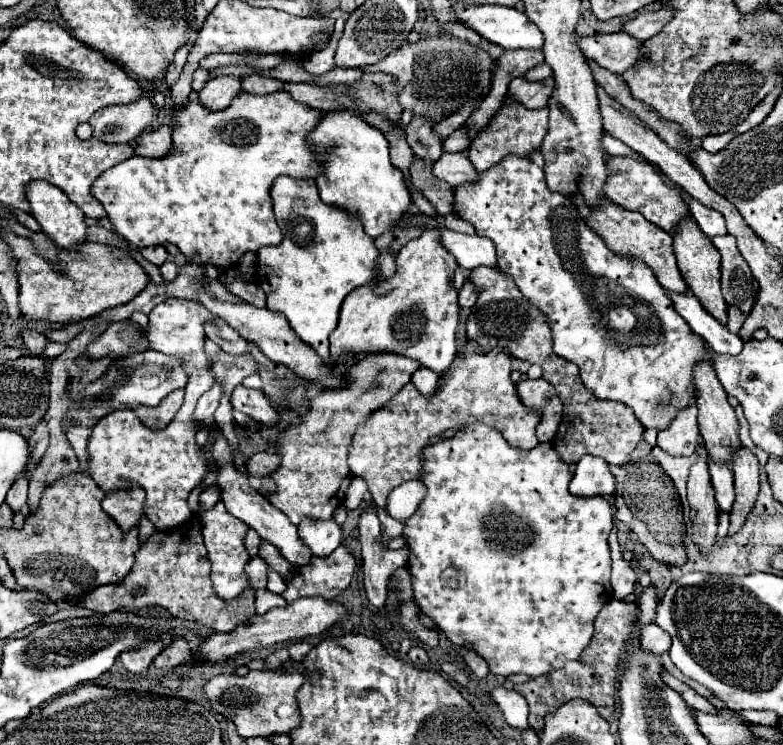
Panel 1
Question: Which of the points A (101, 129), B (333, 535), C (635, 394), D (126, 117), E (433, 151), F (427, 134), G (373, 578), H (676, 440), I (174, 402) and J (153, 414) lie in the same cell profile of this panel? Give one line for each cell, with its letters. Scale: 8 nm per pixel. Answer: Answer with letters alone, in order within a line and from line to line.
A D
B
C
E F
G
H
I J

